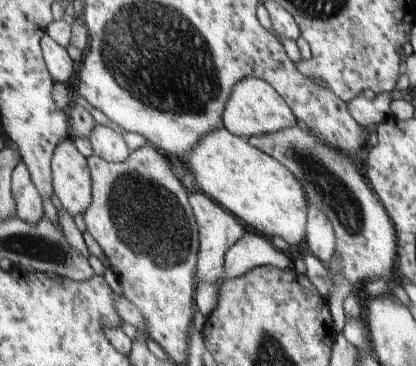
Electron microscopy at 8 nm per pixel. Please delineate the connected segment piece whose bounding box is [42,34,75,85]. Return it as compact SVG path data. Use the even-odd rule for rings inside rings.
M46 34L42 39L42 50L54 82L67 85L67 81L73 76L73 68L75 68L75 62L71 60L67 48L61 46L49 34Z

